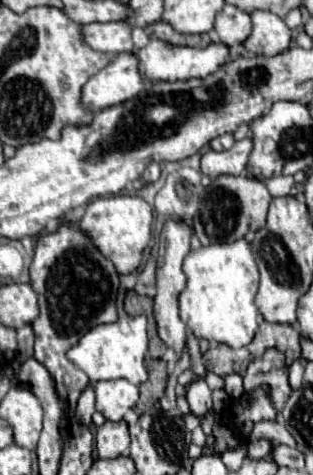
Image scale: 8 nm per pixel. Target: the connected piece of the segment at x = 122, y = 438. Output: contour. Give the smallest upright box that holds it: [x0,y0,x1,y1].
[95,421,129,459]

